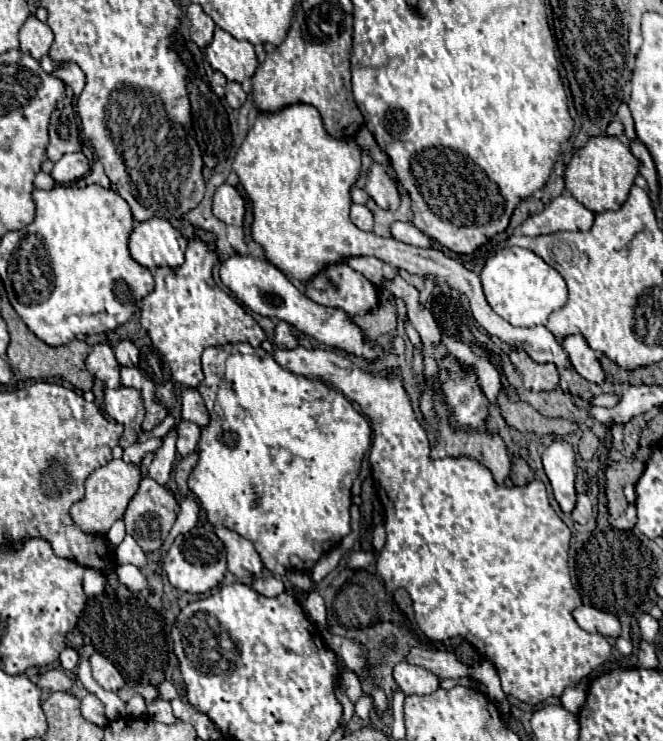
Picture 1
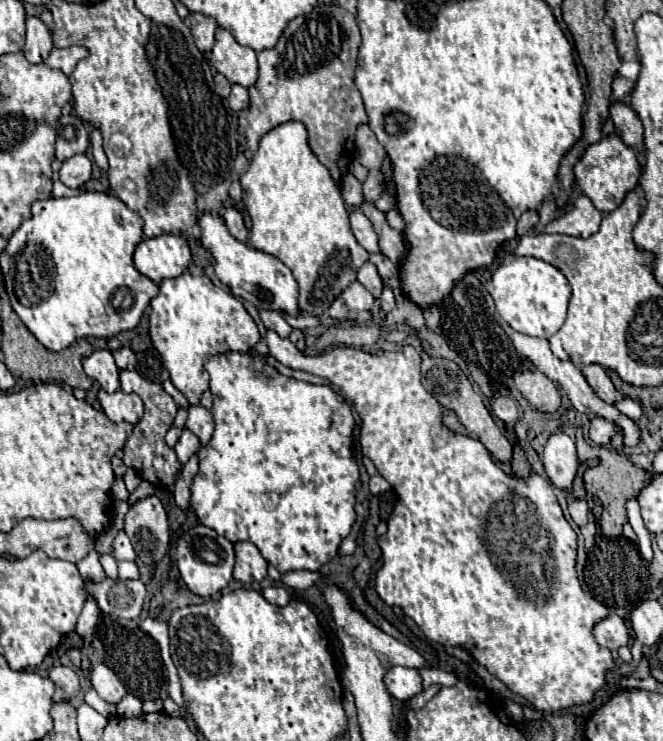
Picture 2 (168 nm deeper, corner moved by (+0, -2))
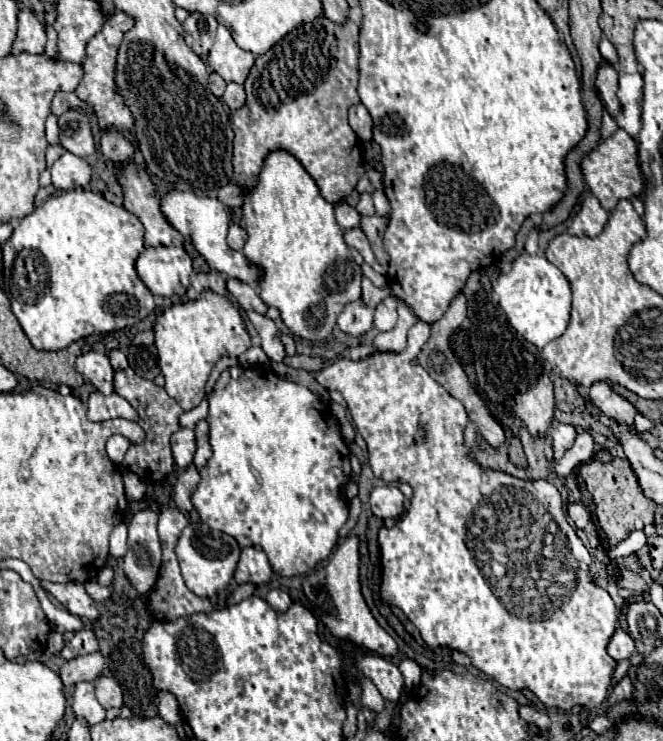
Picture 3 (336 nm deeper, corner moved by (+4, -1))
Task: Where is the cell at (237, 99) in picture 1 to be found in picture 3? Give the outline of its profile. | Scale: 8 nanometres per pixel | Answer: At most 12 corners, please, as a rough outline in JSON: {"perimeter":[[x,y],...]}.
{"perimeter":[[228,83],[222,99],[234,111],[246,103],[244,87]]}

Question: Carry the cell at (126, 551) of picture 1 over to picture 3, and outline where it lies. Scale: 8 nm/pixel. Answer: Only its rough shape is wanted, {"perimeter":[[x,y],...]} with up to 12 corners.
{"perimeter":[[116,525],[110,535],[110,555],[126,555],[126,525]]}

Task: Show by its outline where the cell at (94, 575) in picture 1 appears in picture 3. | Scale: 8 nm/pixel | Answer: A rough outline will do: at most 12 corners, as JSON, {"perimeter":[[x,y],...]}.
{"perimeter":[[90,681],[76,685],[72,709],[90,725],[106,719]]}

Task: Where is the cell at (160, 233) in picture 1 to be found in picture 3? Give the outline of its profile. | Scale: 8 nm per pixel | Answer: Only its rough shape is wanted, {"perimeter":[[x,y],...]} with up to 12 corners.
{"perimeter":[[146,247],[136,271],[154,295],[184,295],[184,247]]}

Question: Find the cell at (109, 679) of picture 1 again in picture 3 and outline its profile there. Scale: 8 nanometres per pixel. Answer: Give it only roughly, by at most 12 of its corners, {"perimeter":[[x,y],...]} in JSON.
{"perimeter":[[114,679],[94,681],[96,699],[104,709],[122,707],[122,689]]}

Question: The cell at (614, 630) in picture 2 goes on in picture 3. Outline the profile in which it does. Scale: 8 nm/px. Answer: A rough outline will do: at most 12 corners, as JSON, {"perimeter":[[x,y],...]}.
{"perimeter":[[622,629],[614,631],[606,651],[616,661],[630,659],[634,639]]}

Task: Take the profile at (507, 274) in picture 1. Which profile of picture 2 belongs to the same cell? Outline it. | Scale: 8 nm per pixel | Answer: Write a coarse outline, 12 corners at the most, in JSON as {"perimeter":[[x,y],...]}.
{"perimeter":[[514,256],[492,276],[500,318],[544,340],[566,320],[566,276]]}

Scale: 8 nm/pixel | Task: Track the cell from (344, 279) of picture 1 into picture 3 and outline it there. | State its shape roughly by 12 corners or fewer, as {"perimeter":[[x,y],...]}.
{"perimeter":[[358,299],[344,307],[336,323],[360,337],[372,329],[374,309]]}

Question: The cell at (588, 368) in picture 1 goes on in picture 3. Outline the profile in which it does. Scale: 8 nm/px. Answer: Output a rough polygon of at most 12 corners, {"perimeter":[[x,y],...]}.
{"perimeter":[[606,381],[588,395],[604,415],[634,425],[636,409]]}

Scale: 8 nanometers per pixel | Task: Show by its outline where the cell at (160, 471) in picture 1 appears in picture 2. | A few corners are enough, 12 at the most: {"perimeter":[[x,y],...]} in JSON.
{"perimeter":[[184,272],[150,302],[150,338],[188,400],[208,358],[260,332],[234,294]]}

